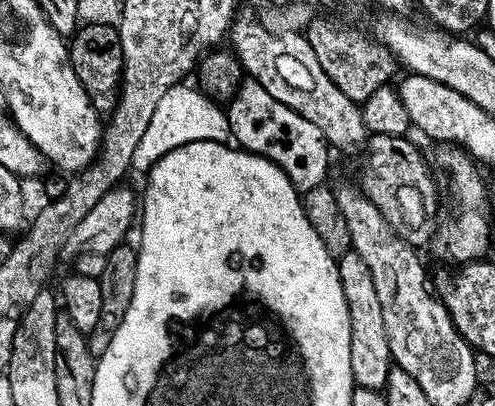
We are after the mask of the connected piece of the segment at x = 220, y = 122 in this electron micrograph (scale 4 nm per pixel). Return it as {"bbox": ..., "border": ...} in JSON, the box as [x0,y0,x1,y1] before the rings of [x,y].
{"bbox":[133,82,231,174],"border":[[[185,82],[171,86],[168,94],[164,94],[164,98],[160,98],[160,102],[156,102],[152,122],[148,122],[148,130],[144,130],[144,138],[140,138],[140,142],[136,146],[133,171],[142,172],[141,174],[149,173],[151,166],[160,158],[164,158],[164,154],[168,154],[188,142],[225,141],[231,135],[230,126],[227,113],[222,108],[221,110],[218,108],[221,107],[197,87],[189,88]]]}

